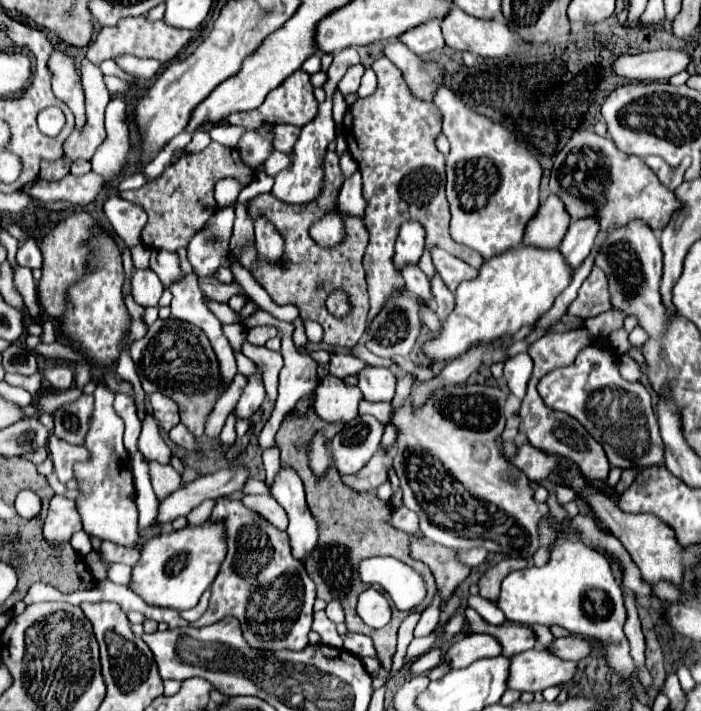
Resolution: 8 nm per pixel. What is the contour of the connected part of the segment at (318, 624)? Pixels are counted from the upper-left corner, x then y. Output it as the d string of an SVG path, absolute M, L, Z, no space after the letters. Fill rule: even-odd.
M324 610L313 613L312 630L321 636L321 643L342 648L343 640L337 633L336 624L326 616Z

